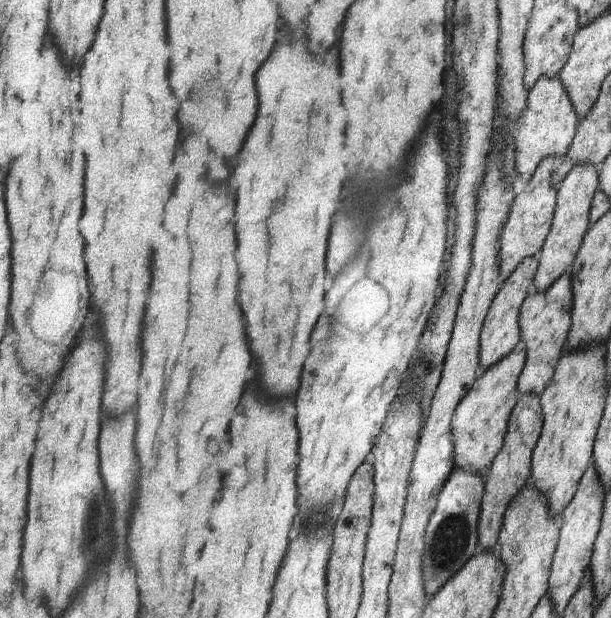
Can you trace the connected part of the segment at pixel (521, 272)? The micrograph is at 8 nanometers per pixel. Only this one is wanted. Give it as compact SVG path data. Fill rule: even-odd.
M536 257L524 258L505 281L501 282L499 291L495 298L491 300L491 306L488 307L486 321L483 323L482 330L479 332L479 365L486 372L492 364L502 360L506 354L510 354L514 347L517 347L520 341L520 330L518 330L519 308L529 286L533 282L536 274Z

